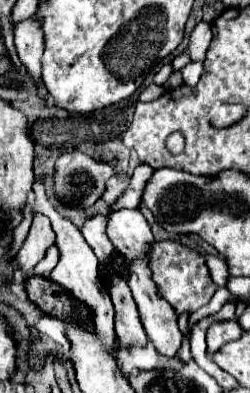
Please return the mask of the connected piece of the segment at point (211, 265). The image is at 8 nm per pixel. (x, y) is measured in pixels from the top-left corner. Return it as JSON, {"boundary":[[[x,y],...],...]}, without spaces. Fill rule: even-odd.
{"boundary":[[[206,255],[205,259],[214,283],[219,287],[225,287],[230,278],[228,266],[225,261],[222,258],[212,255]]]}

